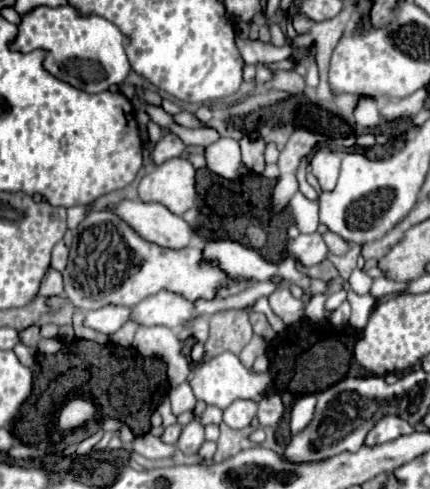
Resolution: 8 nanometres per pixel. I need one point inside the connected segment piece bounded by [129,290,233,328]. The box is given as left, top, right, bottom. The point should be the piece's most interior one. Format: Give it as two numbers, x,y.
167,309

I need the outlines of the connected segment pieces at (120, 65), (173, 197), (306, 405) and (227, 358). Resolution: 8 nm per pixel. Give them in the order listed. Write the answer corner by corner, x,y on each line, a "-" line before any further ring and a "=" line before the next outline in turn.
73,6
59,8
35,8
31,14
23,16
19,24
19,36
13,42
13,50
31,52
43,48
47,50
47,58
43,62
45,70
49,70
55,78
69,82
71,86
85,92
103,92
111,86
119,86
125,82
131,66
125,54
125,38
121,30
105,20
103,16
79,16
=
171,158
153,168
139,182
143,202
159,202
177,216
195,206
195,168
185,158
=
301,396
293,410
291,410
291,418
289,418
289,426
291,426
291,432
297,434
301,432
303,428
307,428
307,424
313,420
313,414
315,414
315,402
317,398
315,396
=
223,352
215,358
211,358
209,362
205,362
203,366
195,366
193,370
193,378
191,378
191,386
195,392
197,400
203,400
205,404
217,406
221,410
225,410
231,402
235,400
253,400
253,402
261,402
261,398
265,396
267,388
271,386
271,376
269,372
253,372
249,368
245,368
241,364
241,360
231,354
231,352

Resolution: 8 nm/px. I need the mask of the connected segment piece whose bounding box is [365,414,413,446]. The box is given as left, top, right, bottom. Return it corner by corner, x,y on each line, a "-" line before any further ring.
383,416
383,420
379,420
367,434
365,444
367,446
375,446
375,444
383,444
383,442
391,442
397,440
403,434
411,434
413,426
409,426
403,418
399,416

